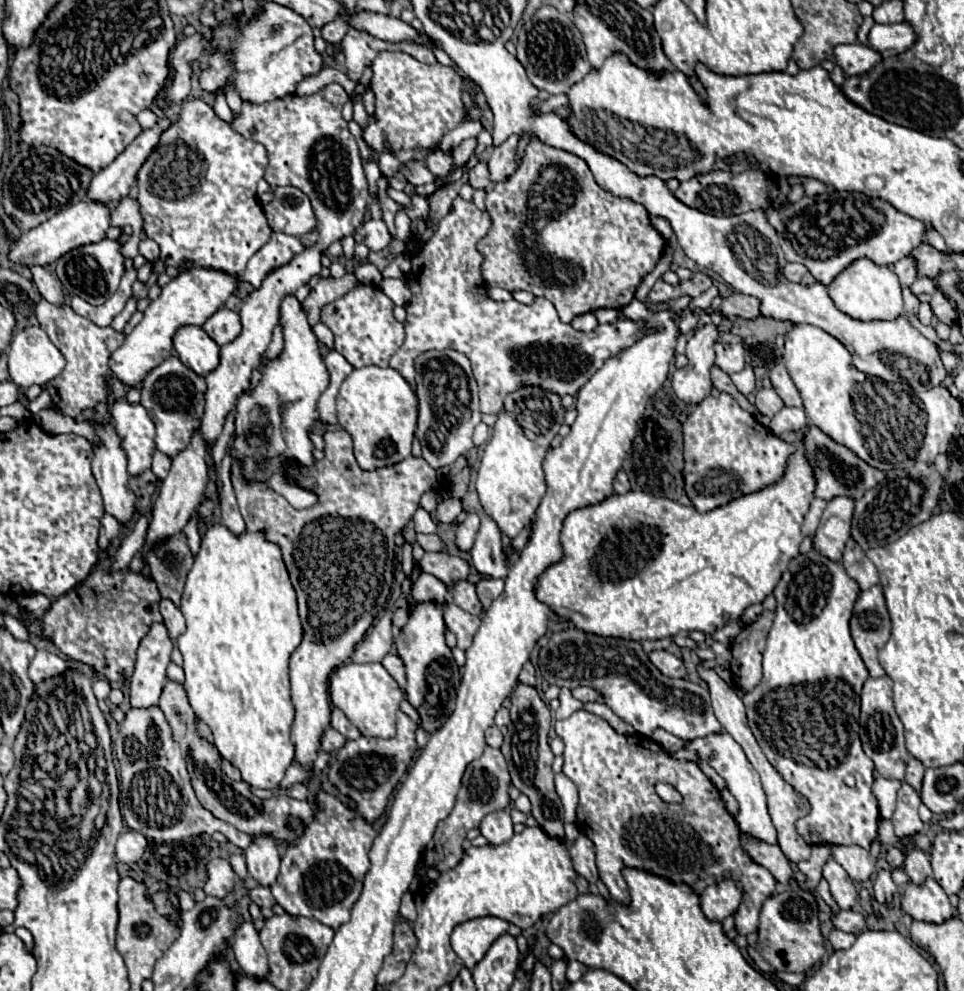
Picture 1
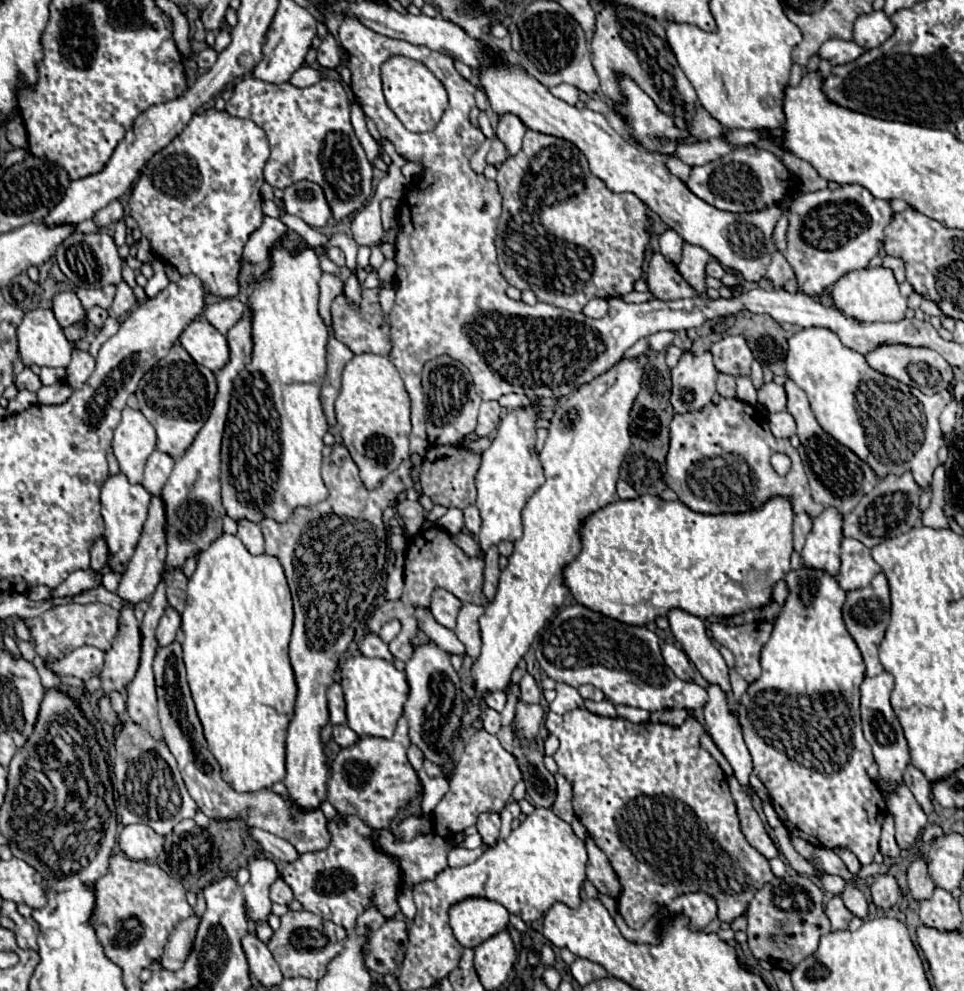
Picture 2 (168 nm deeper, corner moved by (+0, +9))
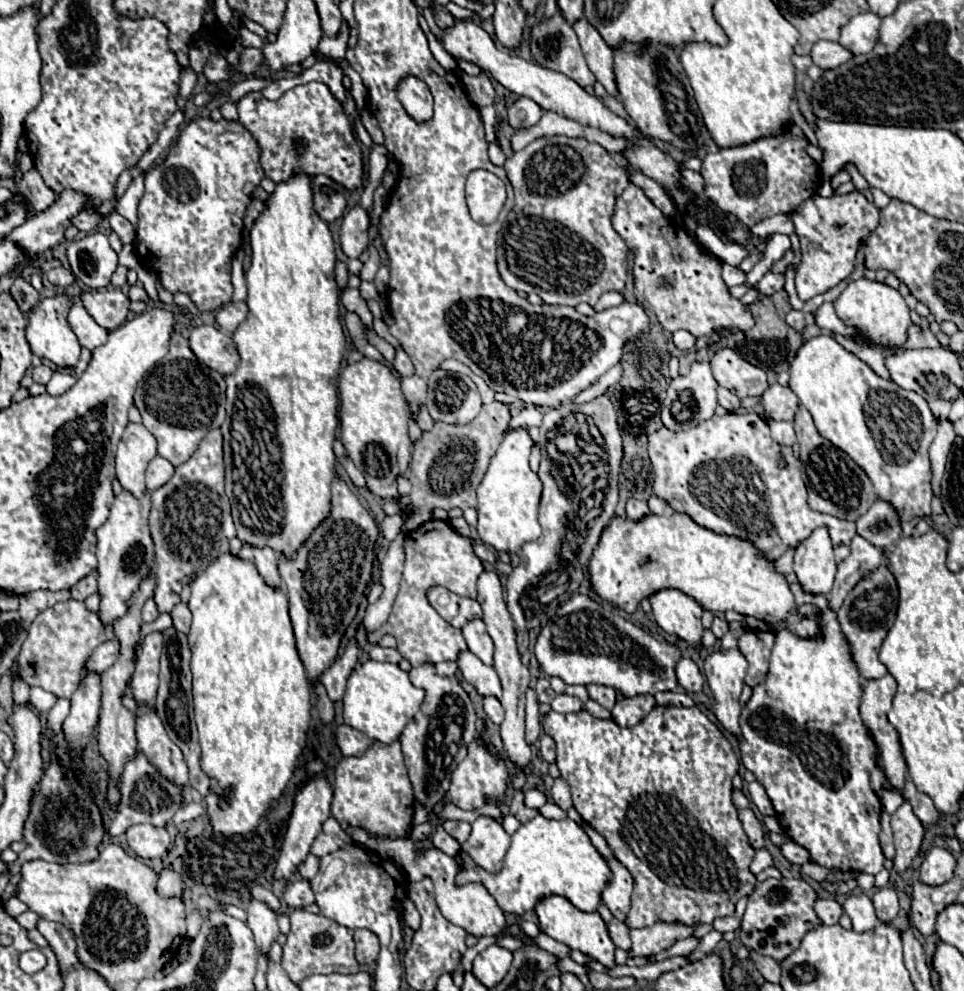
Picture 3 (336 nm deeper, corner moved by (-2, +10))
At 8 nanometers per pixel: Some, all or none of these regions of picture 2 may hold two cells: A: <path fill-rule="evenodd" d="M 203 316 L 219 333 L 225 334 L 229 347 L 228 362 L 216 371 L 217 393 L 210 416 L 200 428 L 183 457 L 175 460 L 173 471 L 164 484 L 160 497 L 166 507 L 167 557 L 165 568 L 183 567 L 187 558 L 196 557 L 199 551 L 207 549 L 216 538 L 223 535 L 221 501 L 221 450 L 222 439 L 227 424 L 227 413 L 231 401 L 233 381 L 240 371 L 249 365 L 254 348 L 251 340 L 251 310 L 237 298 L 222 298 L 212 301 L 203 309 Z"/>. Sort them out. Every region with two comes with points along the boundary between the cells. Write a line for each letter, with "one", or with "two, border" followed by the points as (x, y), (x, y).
A: two, border (247, 307), (237, 321), (226, 334)

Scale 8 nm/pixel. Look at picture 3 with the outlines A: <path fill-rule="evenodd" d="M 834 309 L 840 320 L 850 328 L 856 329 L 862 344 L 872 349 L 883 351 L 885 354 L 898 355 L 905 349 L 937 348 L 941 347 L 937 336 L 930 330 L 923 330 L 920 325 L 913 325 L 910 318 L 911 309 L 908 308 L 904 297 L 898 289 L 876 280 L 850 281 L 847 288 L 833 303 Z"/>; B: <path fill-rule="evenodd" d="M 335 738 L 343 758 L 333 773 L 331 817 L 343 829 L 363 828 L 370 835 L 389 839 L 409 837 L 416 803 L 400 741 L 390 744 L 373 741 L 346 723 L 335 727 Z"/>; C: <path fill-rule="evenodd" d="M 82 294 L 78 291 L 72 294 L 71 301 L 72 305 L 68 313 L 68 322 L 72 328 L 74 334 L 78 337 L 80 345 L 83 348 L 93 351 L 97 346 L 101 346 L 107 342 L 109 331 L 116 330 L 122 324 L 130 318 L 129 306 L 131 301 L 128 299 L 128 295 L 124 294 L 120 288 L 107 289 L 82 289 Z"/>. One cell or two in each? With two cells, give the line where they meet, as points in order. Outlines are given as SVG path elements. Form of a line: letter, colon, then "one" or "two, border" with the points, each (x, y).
A: two, border (912, 325), (907, 330), (907, 338), (903, 344), (904, 349)
B: two, border (373, 741), (362, 755), (343, 757)
C: two, border (76, 293), (83, 307), (105, 329), (109, 330)

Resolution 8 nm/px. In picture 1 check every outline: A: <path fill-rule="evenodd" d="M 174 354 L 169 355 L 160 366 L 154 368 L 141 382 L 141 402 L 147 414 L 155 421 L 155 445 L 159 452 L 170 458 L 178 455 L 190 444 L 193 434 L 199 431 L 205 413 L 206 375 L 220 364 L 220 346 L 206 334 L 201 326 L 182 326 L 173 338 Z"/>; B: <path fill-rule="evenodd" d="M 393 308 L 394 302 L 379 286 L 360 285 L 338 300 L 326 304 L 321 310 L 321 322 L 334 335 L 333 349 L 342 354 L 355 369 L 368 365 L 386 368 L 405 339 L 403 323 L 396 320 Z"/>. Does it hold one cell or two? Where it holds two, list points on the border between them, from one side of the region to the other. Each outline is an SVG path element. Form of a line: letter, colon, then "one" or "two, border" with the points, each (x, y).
A: two, border (174, 354), (185, 365), (188, 365), (204, 377)
B: one

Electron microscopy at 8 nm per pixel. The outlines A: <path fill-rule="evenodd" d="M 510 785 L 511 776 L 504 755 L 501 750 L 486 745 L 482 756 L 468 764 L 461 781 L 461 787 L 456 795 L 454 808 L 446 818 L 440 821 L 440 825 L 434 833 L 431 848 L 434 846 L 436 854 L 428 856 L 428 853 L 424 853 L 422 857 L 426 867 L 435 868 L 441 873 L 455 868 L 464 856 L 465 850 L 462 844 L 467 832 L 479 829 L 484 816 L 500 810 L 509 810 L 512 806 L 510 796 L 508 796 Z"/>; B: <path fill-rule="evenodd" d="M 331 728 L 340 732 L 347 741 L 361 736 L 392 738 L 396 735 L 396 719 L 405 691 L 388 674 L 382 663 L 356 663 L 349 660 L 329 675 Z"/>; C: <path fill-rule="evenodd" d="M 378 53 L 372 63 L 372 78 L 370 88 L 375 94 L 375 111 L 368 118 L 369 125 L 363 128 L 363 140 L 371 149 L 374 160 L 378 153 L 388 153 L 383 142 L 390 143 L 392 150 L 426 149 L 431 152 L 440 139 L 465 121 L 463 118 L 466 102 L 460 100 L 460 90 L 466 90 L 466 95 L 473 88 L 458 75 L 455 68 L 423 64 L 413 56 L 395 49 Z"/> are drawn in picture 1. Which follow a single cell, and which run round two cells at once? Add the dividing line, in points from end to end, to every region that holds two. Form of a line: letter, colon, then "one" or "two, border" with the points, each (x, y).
A: one
B: two, border (332, 705), (334, 704), (346, 716), (361, 735)
C: one

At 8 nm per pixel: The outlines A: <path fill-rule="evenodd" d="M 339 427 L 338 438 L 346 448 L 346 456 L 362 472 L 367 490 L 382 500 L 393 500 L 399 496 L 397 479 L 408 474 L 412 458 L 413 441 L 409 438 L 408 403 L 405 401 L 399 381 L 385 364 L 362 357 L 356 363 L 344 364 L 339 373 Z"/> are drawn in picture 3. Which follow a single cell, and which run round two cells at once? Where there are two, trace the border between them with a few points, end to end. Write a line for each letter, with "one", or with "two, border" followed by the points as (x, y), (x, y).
A: one

